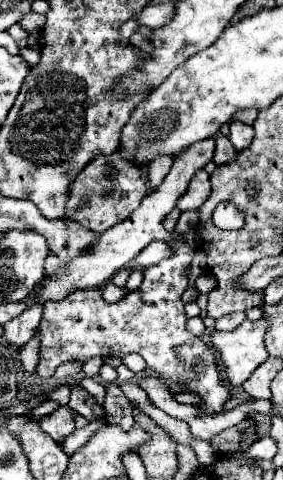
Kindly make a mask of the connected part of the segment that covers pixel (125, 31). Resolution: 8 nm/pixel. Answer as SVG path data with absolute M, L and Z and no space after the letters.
M130 19L130 21L126 21L122 27L120 27L120 37L118 37L118 41L116 43L120 43L120 45L128 45L128 39L130 39L130 35L134 33L134 29L136 27L140 27L134 19Z

